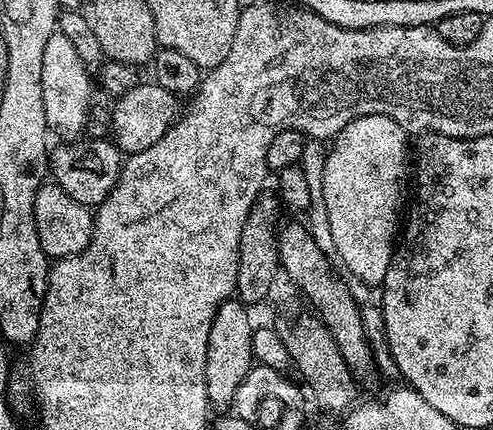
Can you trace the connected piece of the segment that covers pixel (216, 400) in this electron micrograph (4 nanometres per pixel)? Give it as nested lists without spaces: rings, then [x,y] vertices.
[[[231,299],[222,303],[216,311],[216,319],[212,319],[212,331],[208,335],[208,359],[204,363],[204,383],[208,389],[211,410],[226,411],[233,406],[240,383],[244,383],[255,364],[255,326],[250,325],[250,313],[251,310],[241,301]]]

